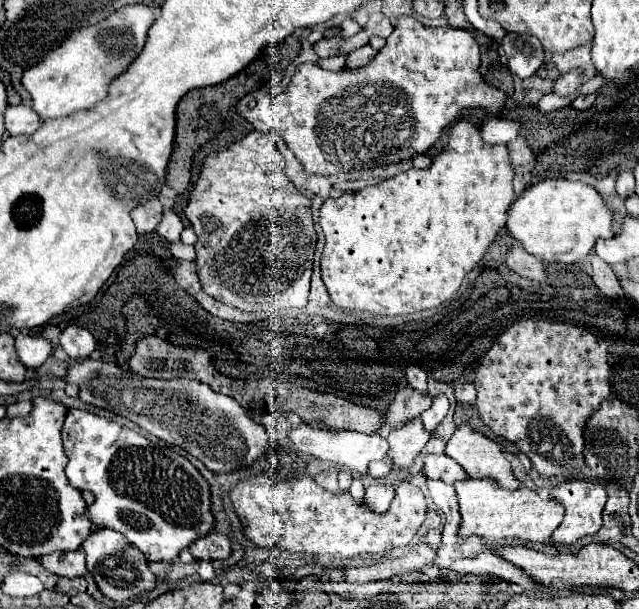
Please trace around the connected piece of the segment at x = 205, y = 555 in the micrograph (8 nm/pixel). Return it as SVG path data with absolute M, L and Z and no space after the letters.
M208 533L206 537L202 537L190 545L190 553L194 555L194 559L216 561L216 559L226 559L232 553L232 545L226 535Z

